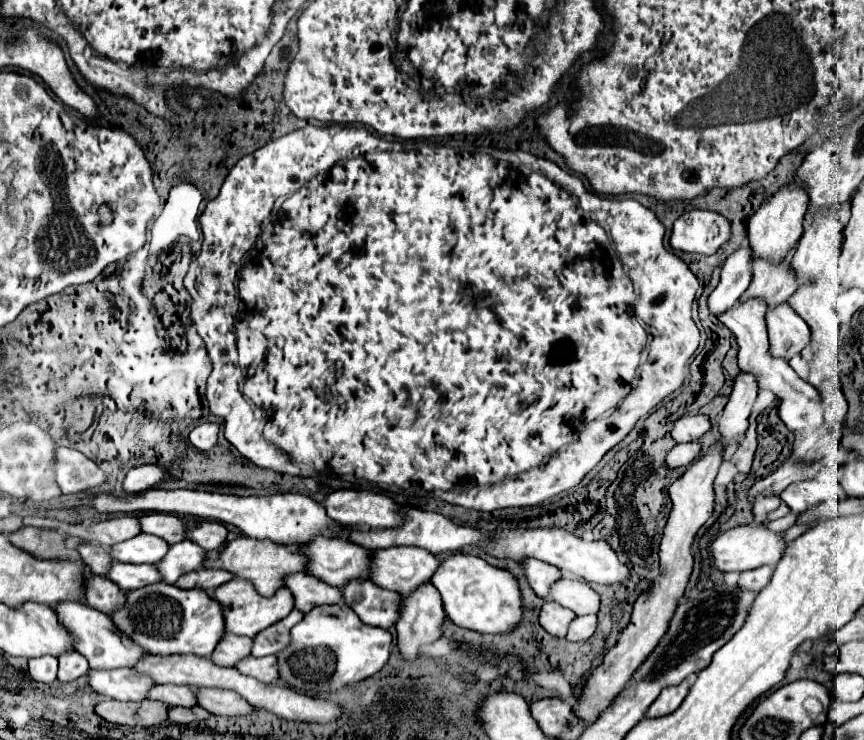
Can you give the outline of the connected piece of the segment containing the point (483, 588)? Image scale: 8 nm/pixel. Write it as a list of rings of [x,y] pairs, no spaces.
[[[456,553],[440,563],[432,585],[440,591],[446,615],[458,627],[478,633],[510,633],[522,619],[522,593],[518,579],[504,569],[488,565],[470,553]]]

